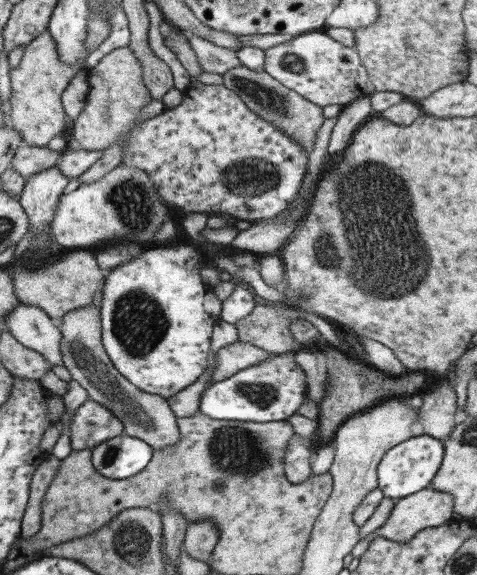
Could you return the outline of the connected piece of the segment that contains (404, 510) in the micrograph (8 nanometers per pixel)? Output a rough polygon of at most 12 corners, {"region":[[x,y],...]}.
{"region":[[430,487],[411,493],[387,521],[359,539],[359,558],[375,537],[405,543],[451,520],[453,497]]}

